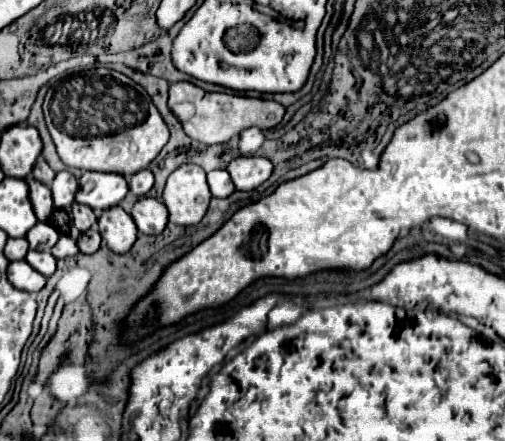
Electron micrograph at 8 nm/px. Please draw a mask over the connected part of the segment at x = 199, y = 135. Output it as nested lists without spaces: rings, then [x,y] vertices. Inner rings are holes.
[[[174,82],[170,86],[168,106],[172,108],[174,104],[180,104],[180,102],[190,102],[196,108],[194,116],[190,120],[182,122],[186,134],[190,138],[194,138],[198,142],[206,142],[206,144],[228,142],[232,136],[238,136],[244,128],[250,128],[250,126],[256,126],[260,130],[274,128],[276,124],[280,124],[280,120],[284,116],[284,106],[274,100],[236,96],[236,94],[228,94],[228,92],[206,92],[198,86],[194,86],[192,82]]]

